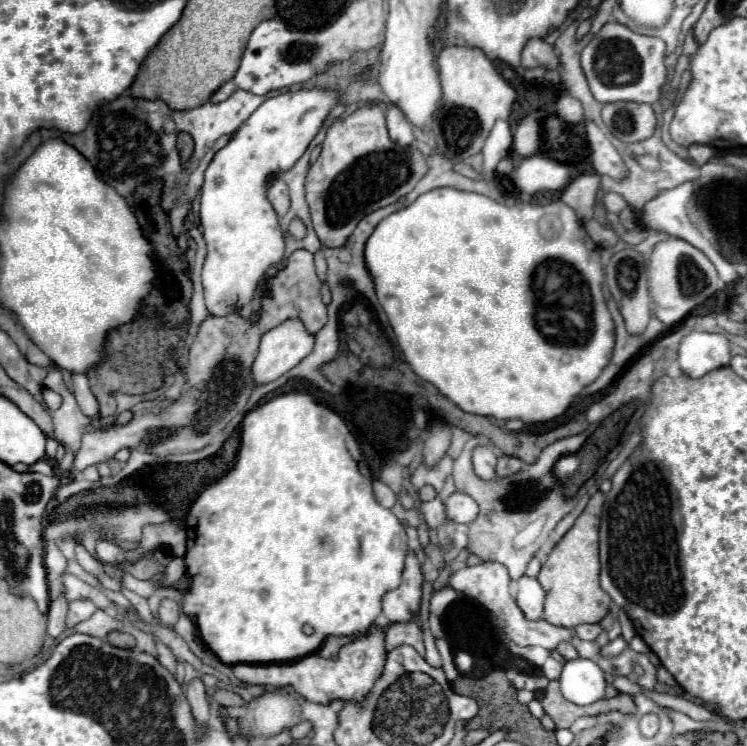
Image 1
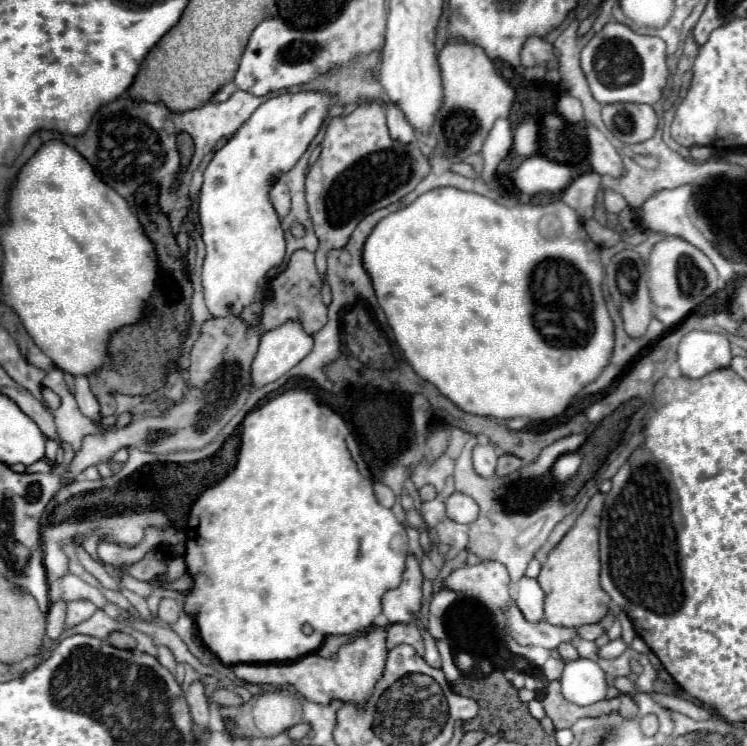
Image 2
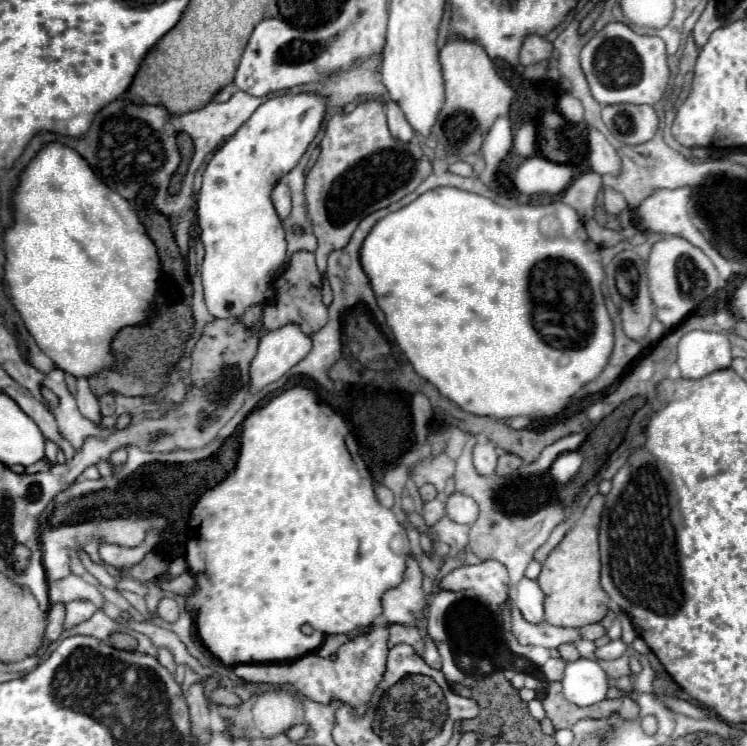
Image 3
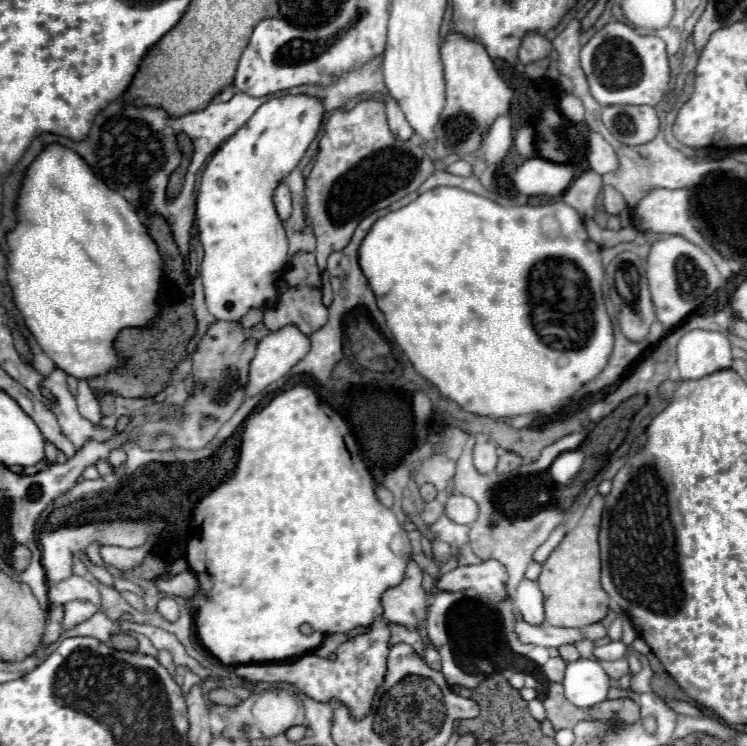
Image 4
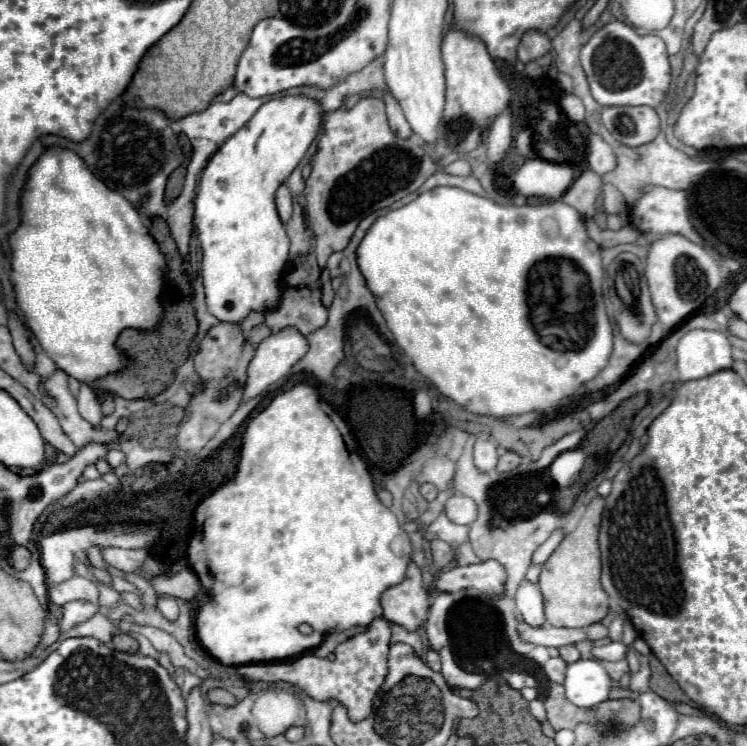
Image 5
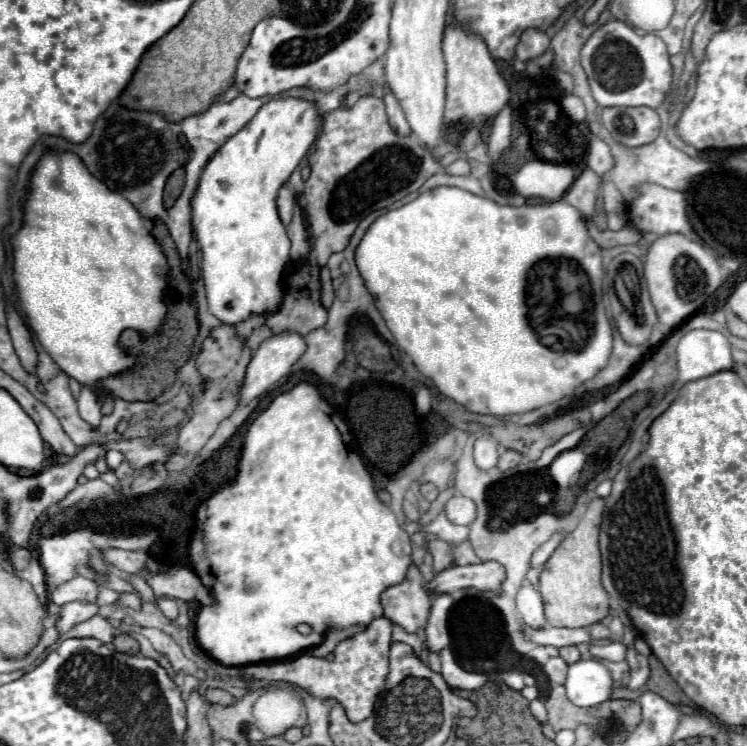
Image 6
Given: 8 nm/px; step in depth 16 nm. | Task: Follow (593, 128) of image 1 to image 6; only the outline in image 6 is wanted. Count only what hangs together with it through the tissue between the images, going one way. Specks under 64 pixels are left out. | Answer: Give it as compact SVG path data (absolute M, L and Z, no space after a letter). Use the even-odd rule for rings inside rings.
M592 136L590 140L590 154L588 154L588 166L598 174L606 174L608 170L614 168L614 156L610 152L610 146L600 140L598 136Z

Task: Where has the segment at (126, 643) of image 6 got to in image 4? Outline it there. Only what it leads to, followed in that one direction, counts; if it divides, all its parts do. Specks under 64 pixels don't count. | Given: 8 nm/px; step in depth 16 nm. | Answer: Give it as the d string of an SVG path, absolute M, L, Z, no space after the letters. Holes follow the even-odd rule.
M118 632L118 634L112 634L112 638L110 638L110 646L114 646L116 650L134 652L134 650L138 648L138 642L136 642L136 638L132 638L130 634L126 634L126 632Z

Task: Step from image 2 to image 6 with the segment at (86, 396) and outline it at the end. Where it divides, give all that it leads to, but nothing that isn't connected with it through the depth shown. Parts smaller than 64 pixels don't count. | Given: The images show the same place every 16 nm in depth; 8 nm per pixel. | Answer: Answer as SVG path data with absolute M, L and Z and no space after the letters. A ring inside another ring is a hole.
M82 386L80 396L78 396L78 410L80 410L80 416L82 416L86 422L90 422L94 428L98 428L100 418L102 418L100 400L98 400L96 392L94 392L90 386Z

